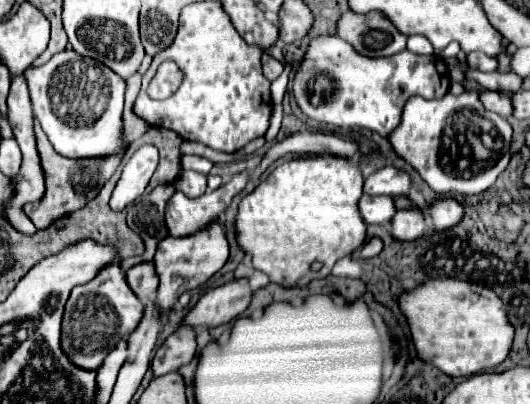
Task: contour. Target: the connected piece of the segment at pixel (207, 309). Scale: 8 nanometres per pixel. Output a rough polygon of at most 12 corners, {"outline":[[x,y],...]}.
{"outline":[[244,280],[208,290],[184,316],[194,330],[222,326],[250,304]]}

